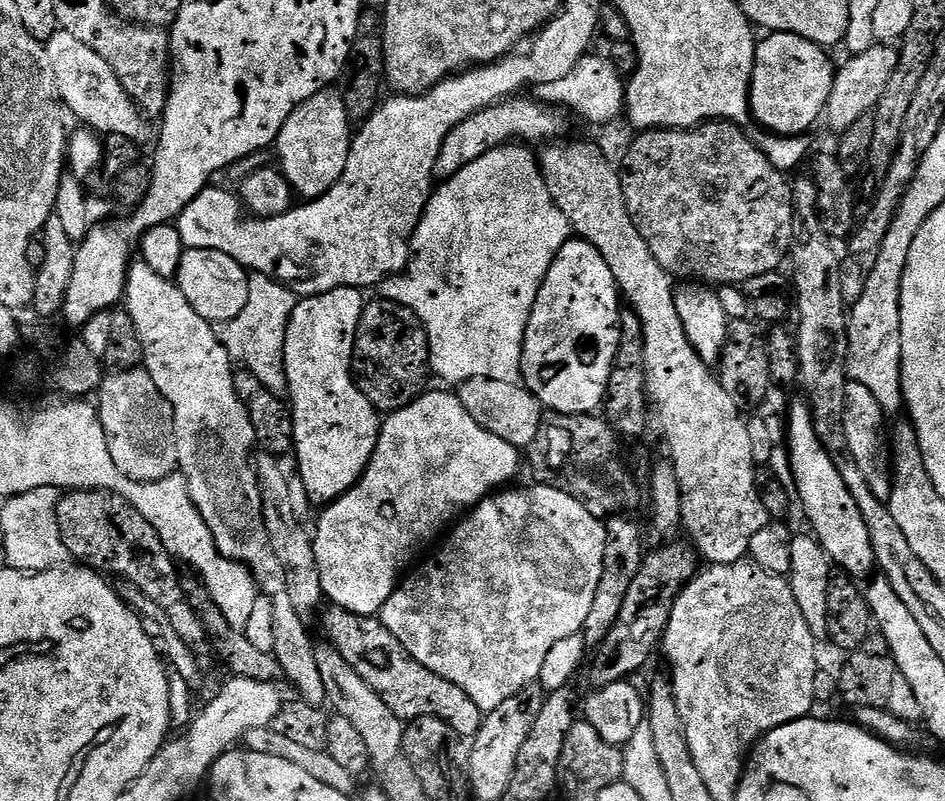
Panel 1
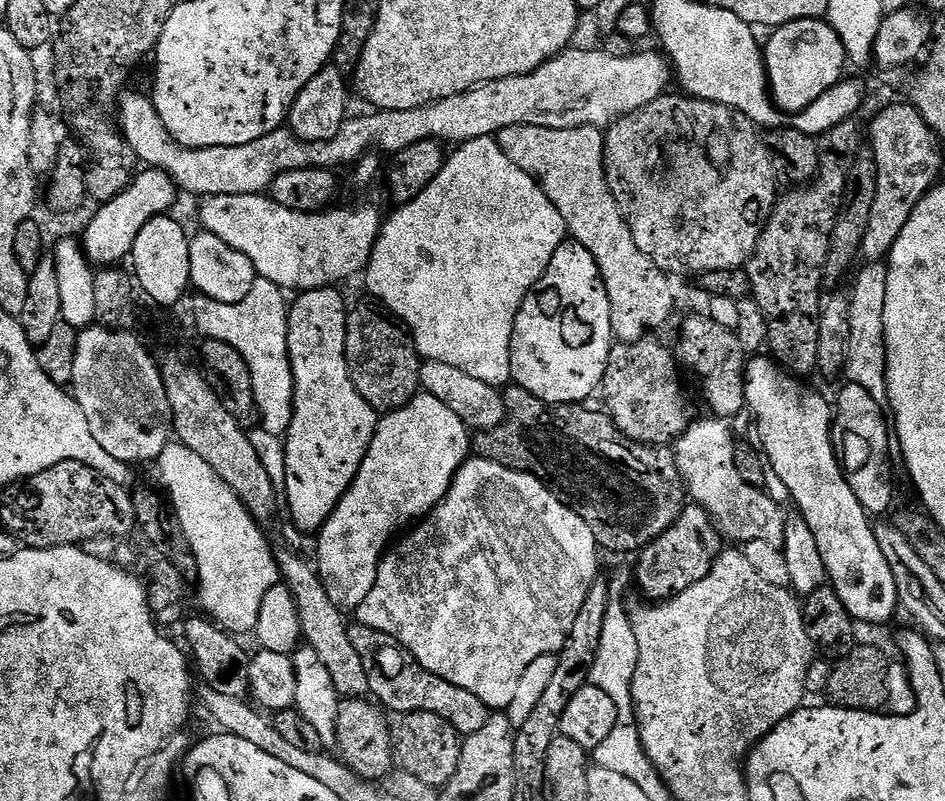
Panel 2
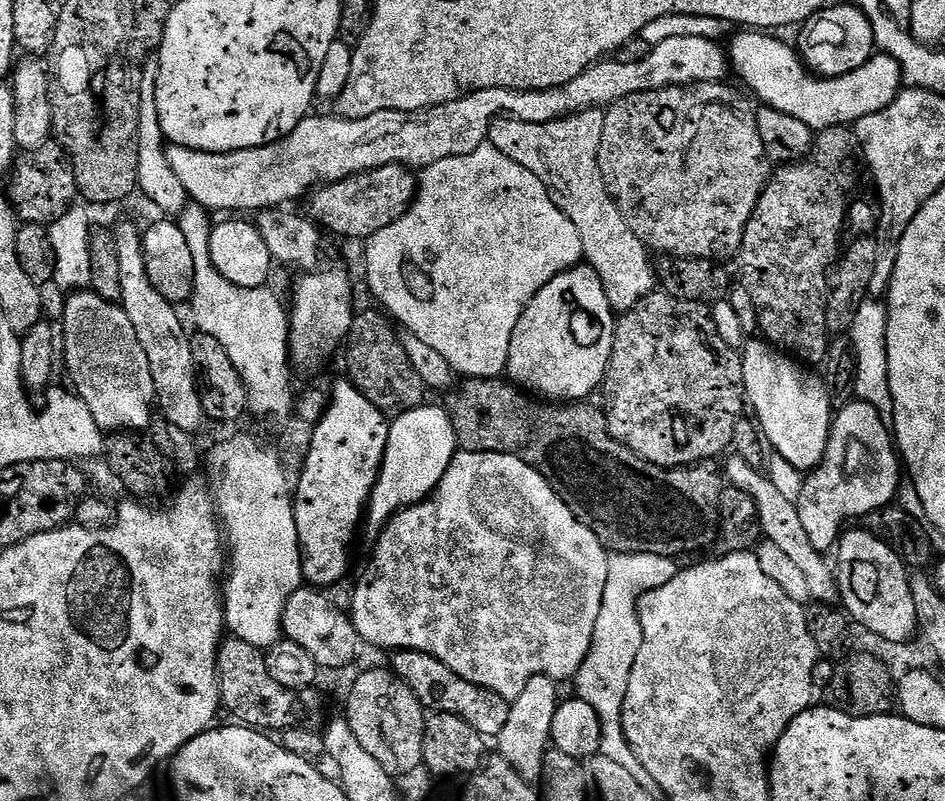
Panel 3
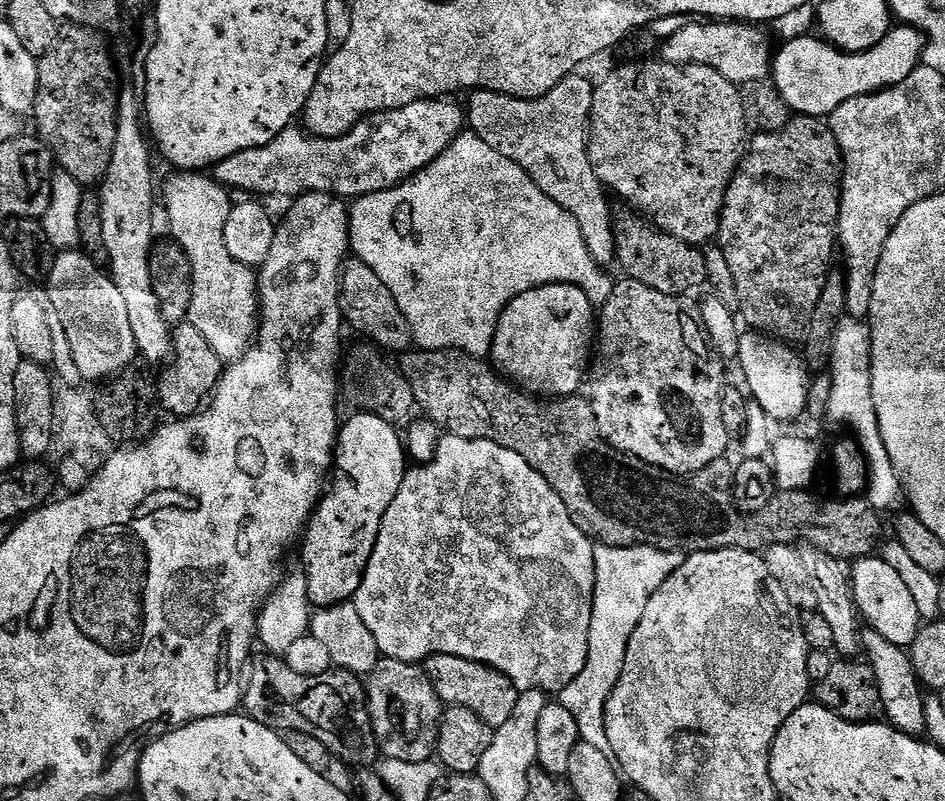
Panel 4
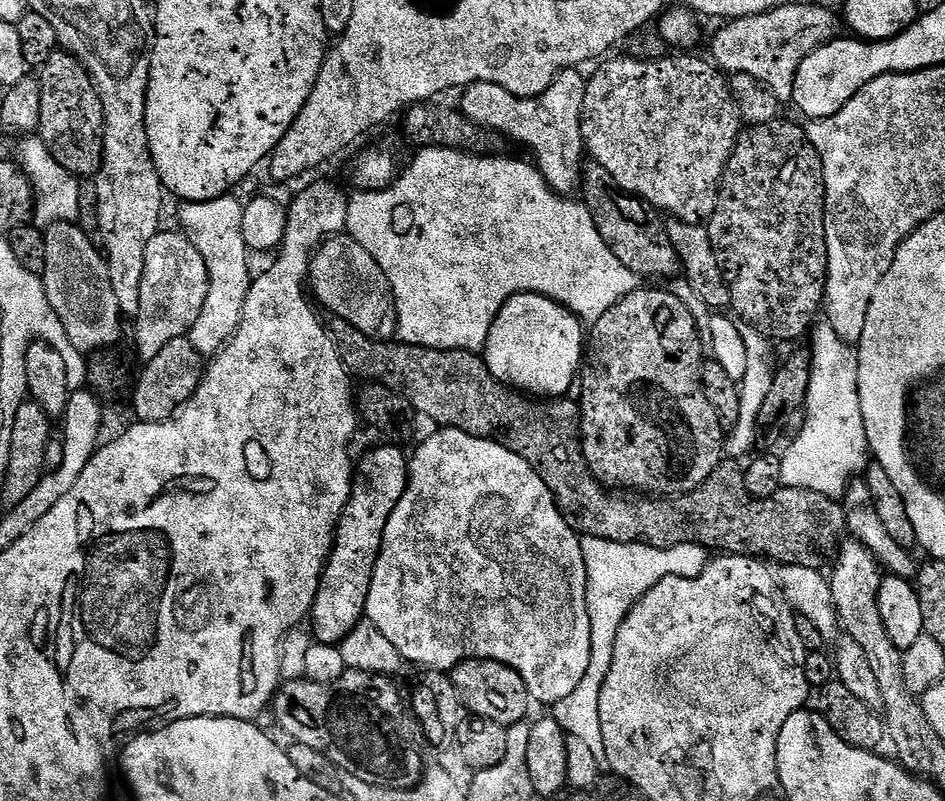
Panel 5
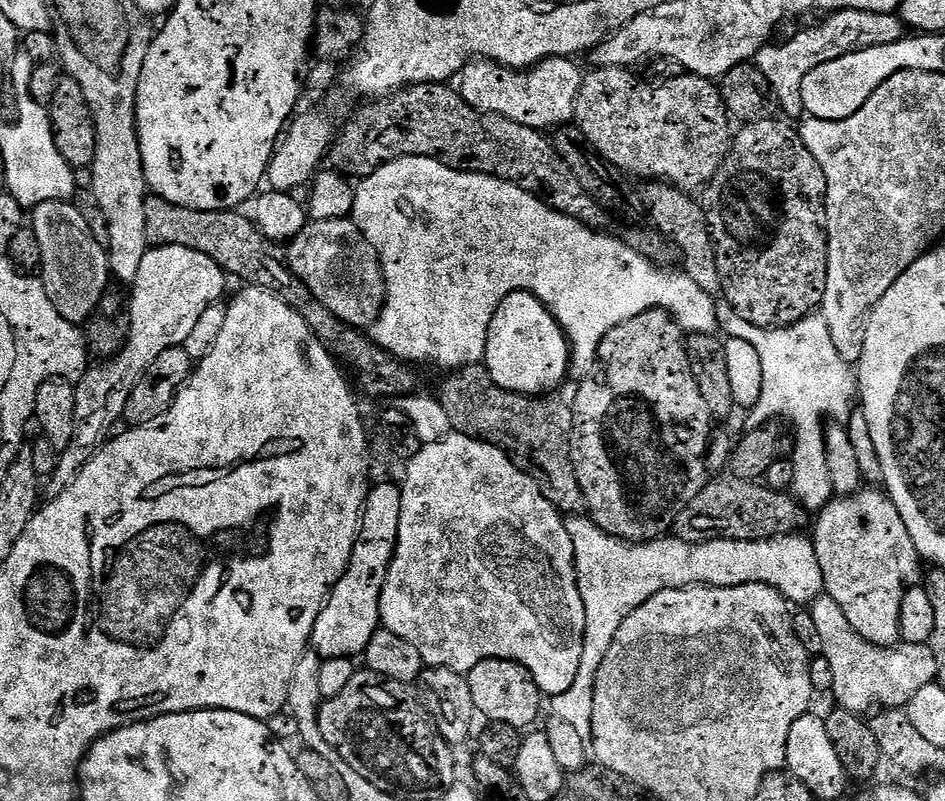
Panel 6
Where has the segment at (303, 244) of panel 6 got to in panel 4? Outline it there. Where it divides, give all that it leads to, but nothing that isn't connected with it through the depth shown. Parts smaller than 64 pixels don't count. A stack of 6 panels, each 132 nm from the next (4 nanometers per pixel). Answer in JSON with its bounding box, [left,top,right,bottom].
[340,261,413,354]

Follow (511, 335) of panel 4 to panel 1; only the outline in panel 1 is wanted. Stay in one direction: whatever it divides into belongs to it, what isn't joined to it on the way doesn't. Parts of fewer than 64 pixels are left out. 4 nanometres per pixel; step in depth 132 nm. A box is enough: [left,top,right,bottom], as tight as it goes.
[522,238,622,416]

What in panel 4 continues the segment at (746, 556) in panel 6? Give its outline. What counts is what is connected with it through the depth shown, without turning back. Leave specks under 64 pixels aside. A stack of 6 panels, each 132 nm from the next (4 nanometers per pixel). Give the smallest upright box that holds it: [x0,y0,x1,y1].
[558,544,685,753]

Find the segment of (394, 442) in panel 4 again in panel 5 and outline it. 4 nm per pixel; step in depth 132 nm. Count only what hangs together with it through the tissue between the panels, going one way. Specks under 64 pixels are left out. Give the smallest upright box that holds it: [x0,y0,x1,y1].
[310,446,409,645]

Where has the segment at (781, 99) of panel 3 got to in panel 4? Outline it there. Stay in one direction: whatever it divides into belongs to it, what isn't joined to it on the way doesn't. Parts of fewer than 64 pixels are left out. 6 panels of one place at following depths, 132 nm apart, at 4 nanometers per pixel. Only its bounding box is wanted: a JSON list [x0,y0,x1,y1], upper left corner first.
[770,26,926,118]

